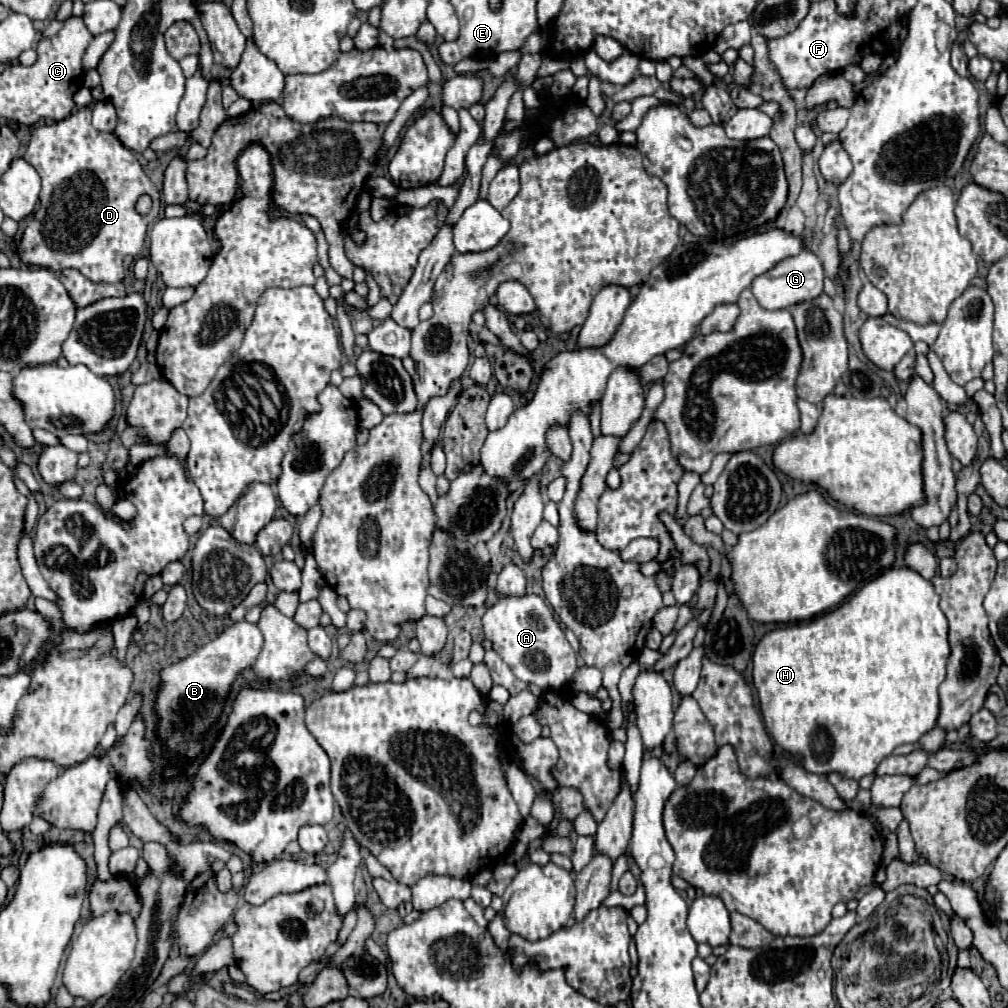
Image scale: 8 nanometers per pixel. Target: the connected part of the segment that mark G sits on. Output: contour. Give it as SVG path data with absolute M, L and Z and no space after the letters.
M803 250L797 256L785 258L783 262L779 262L769 272L757 276L751 284L751 292L757 298L757 302L767 310L791 308L797 302L813 300L823 292L823 266L821 266L821 260L809 250Z

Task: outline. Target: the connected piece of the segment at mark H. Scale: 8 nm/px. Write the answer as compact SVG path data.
M903 566L903 568L891 568L879 578L865 584L853 598L845 600L835 610L813 618L811 622L793 624L785 628L777 628L767 632L753 652L753 686L757 688L759 702L761 702L761 714L765 720L765 728L785 752L795 756L801 766L811 774L827 774L827 772L839 772L841 776L859 780L867 774L873 774L875 768L883 758L887 758L897 746L901 744L915 744L925 732L935 728L937 716L939 716L939 694L937 686L945 678L945 666L949 658L949 642L947 642L947 618L939 608L939 596L935 594L929 580L919 576L919 572Z

